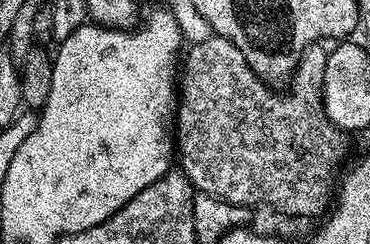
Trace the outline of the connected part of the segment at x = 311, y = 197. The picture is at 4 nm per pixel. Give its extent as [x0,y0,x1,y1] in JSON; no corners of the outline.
[174,33,346,215]

